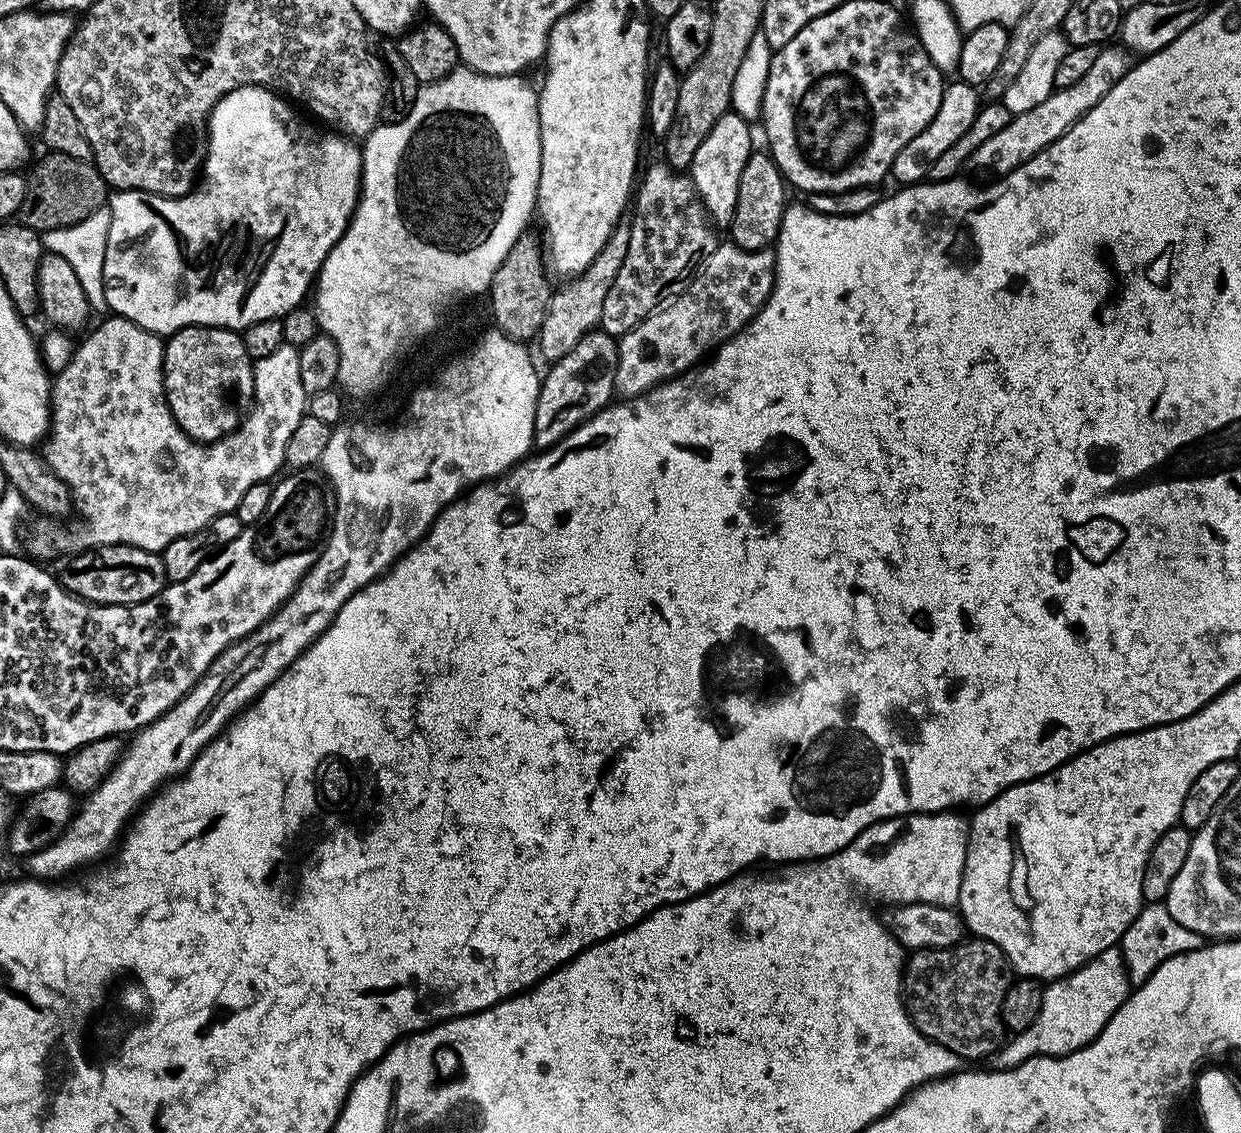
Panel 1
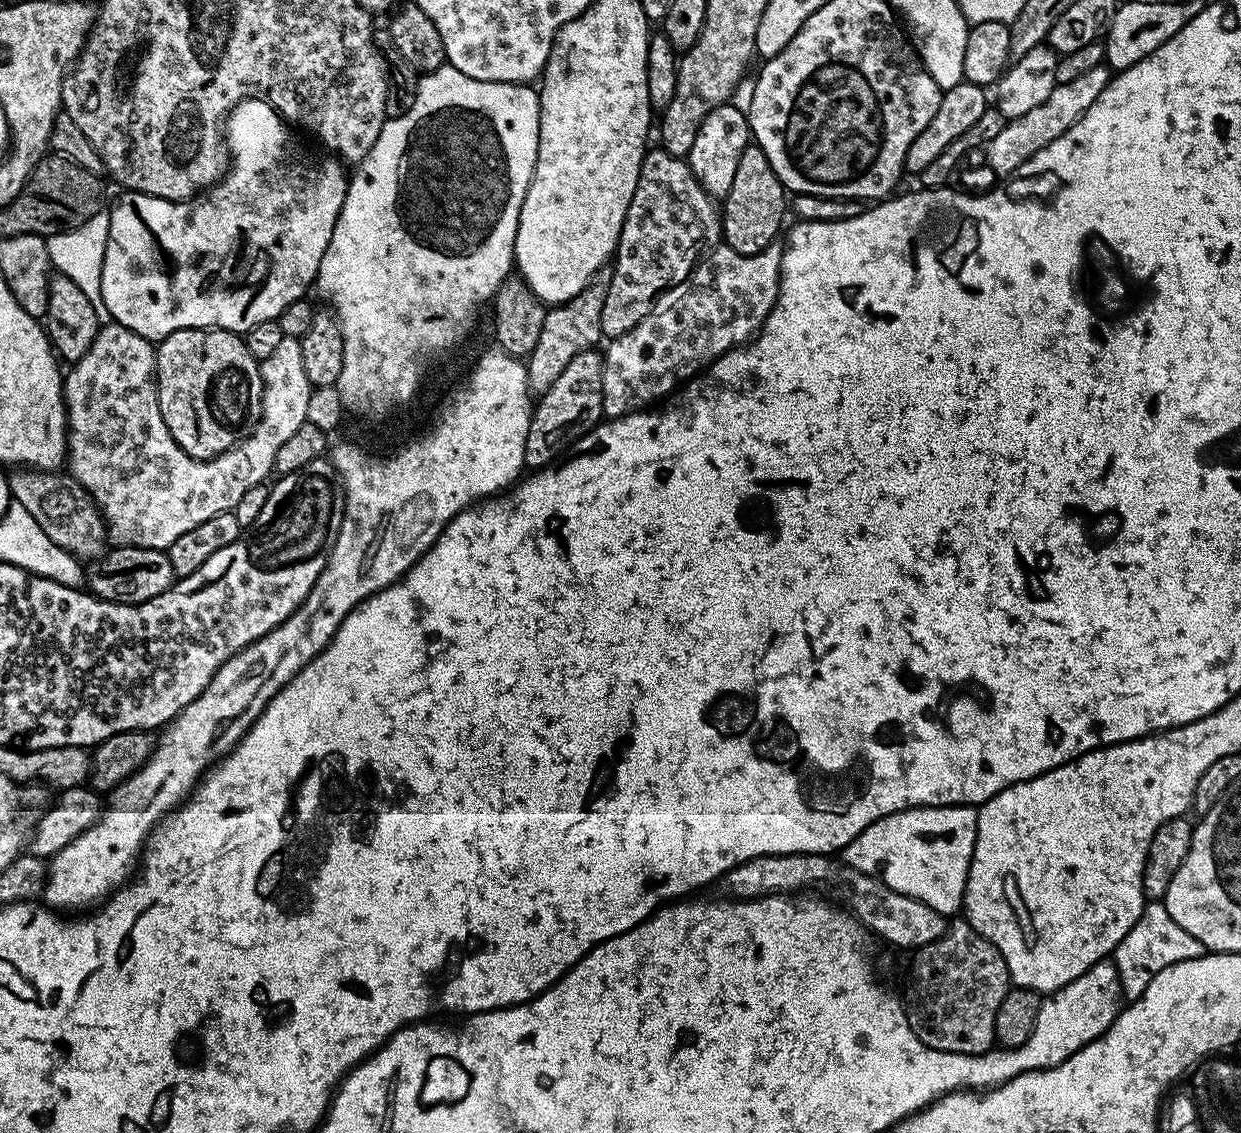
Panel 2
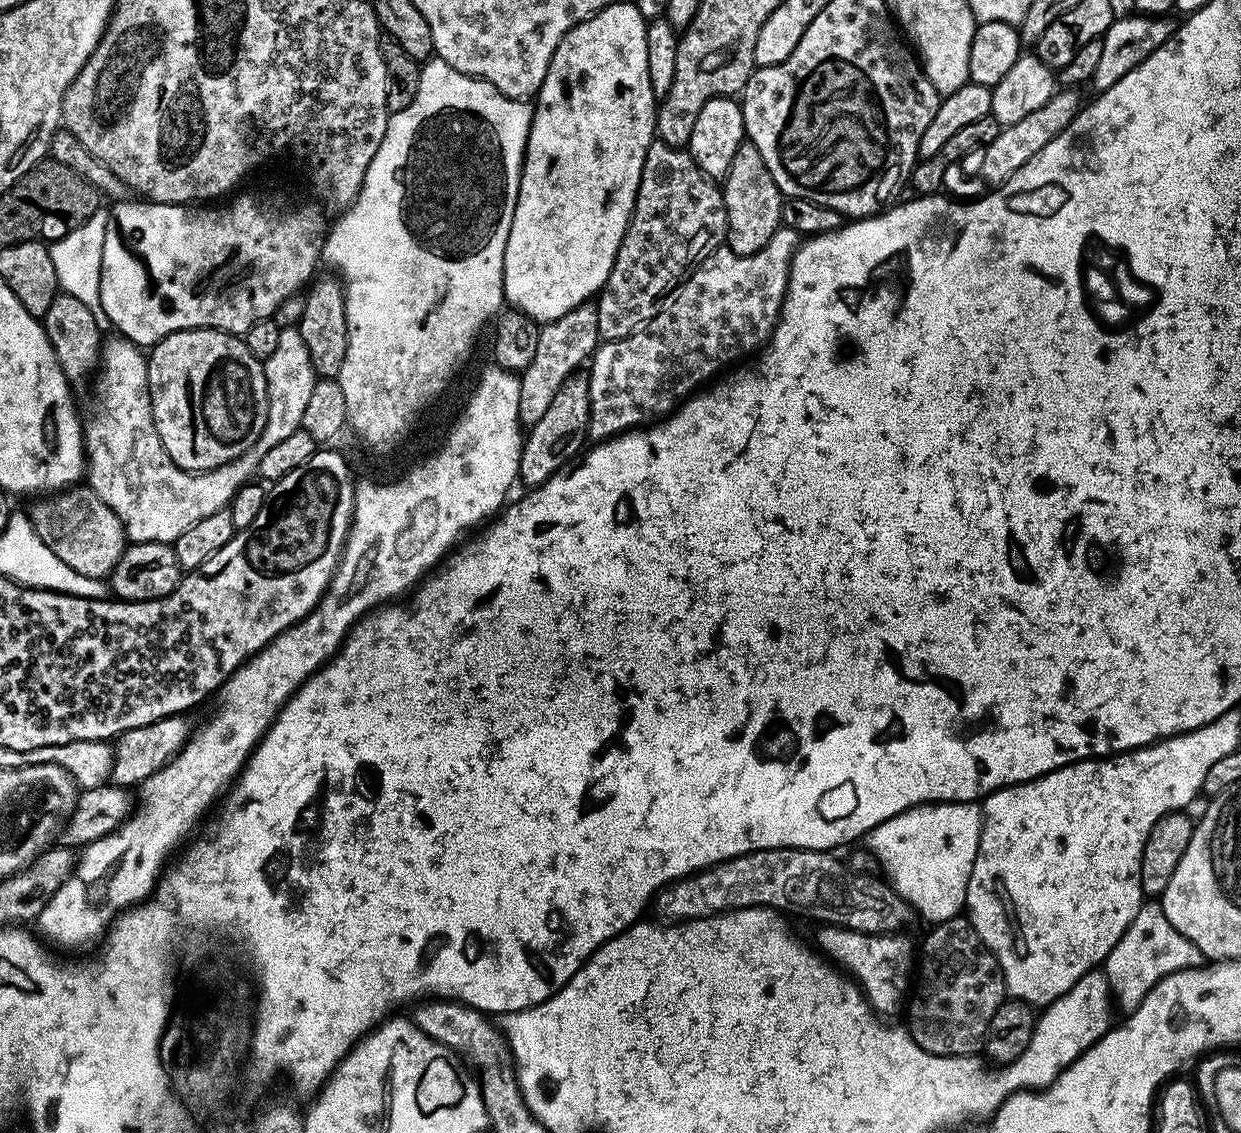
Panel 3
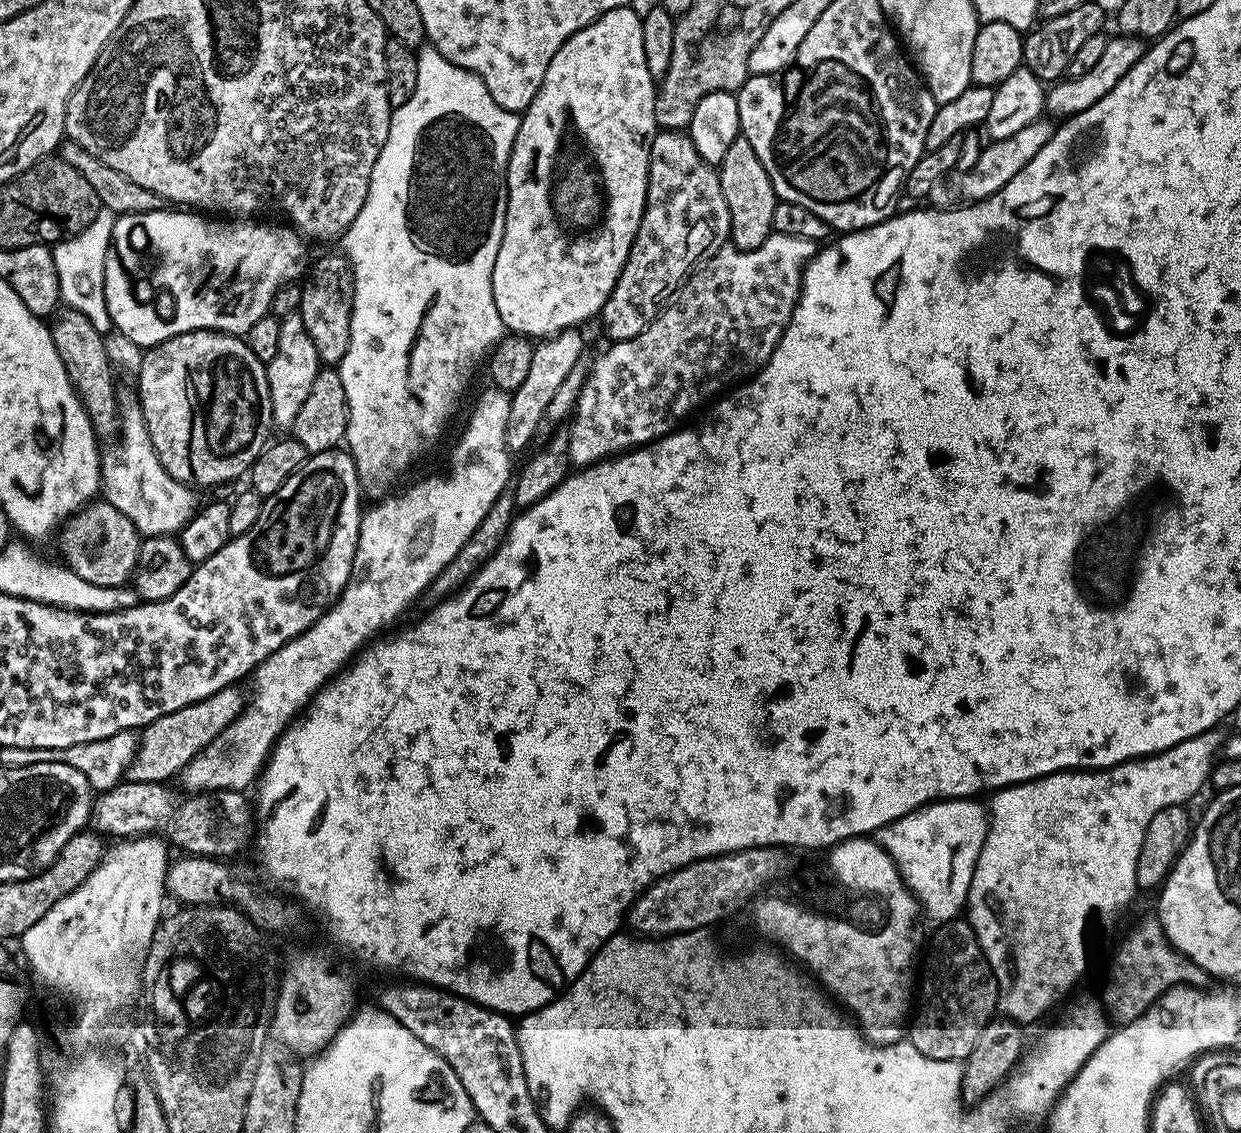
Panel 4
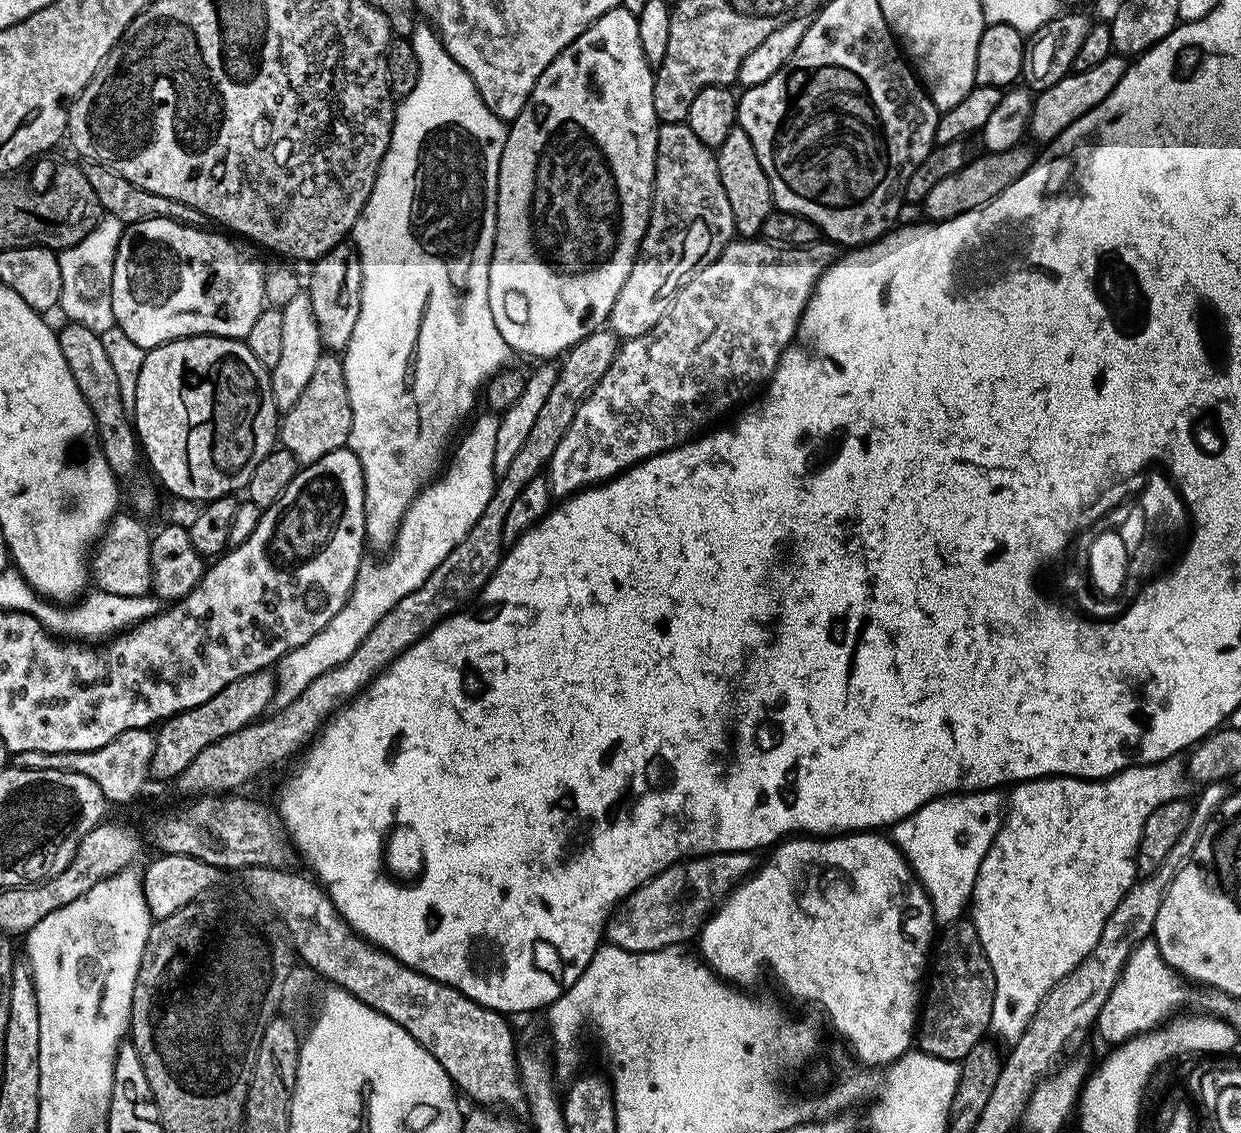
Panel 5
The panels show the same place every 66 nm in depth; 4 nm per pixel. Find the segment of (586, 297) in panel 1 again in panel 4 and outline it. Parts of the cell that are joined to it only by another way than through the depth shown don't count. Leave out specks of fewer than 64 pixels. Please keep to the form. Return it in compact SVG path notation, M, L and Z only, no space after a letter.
M567 328L564 332L558 332L554 336L541 339L534 347L534 358L530 358L530 371L522 381L522 386L511 393L510 418L506 421L506 446L509 453L517 454L532 439L537 439L542 422L542 414L546 414L546 406L554 398L554 393L562 386L566 374L578 363L581 363L584 352L583 331L576 328Z

